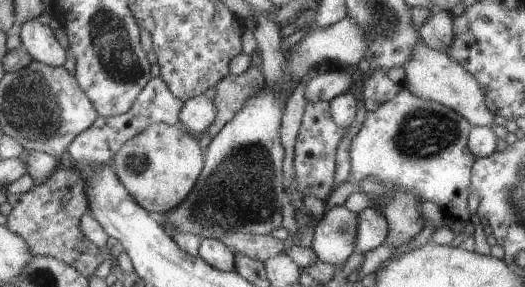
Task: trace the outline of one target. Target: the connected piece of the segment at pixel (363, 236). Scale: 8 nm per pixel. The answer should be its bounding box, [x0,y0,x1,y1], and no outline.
[356,207,389,253]

